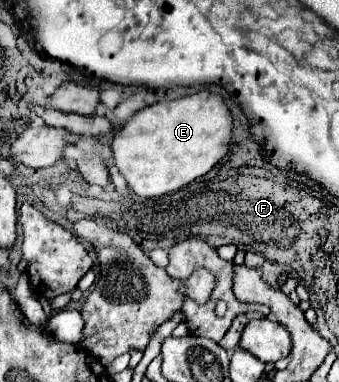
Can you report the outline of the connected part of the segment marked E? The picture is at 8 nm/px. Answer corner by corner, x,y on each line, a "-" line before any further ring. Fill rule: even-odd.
208,89
176,101
158,101
138,111
112,139
116,167
128,187
144,197
174,193
214,169
230,151
232,113
222,95

